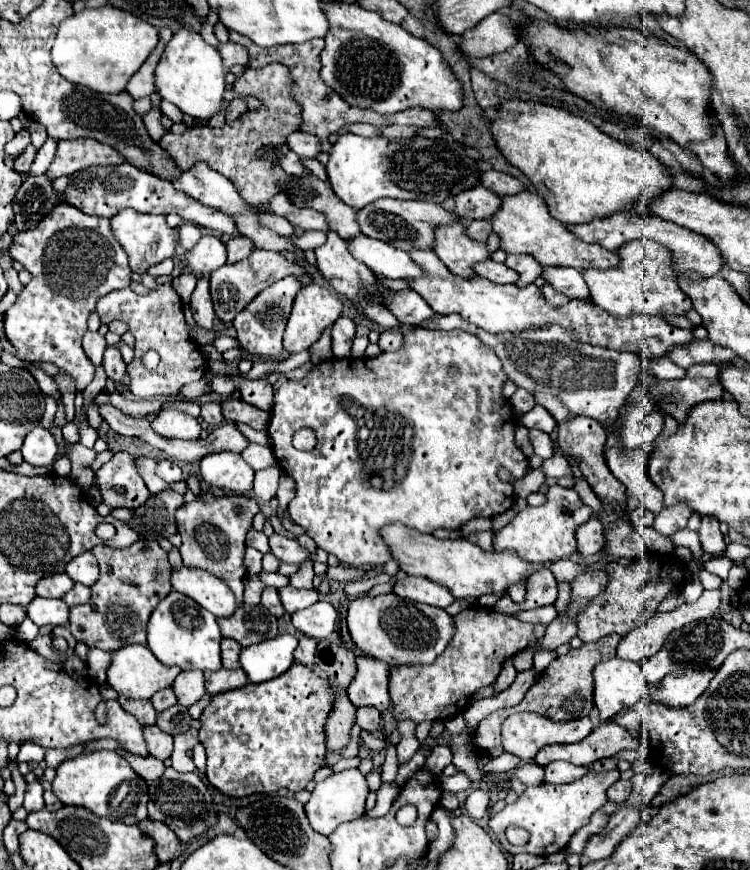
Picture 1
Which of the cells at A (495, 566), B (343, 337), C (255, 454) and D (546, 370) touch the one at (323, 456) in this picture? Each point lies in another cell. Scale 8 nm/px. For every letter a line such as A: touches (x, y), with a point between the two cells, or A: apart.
A: touches (405, 525)
B: touches (341, 358)
C: touches (274, 455)
D: touches (478, 338)

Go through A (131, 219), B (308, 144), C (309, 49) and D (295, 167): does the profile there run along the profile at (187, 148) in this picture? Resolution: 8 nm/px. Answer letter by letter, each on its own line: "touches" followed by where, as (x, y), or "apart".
A: apart
B: touches (285, 138)
C: touches (291, 85)
D: touches (281, 167)

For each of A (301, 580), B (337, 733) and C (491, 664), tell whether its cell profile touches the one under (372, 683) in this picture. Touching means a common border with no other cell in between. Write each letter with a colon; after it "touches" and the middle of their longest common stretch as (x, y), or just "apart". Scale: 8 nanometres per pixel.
A: apart
B: touches (351, 701)
C: touches (388, 688)

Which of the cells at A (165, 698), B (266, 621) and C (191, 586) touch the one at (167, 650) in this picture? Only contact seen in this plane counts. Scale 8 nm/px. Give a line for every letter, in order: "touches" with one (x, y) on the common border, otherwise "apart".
A: apart
B: touches (219, 628)
C: touches (196, 602)

